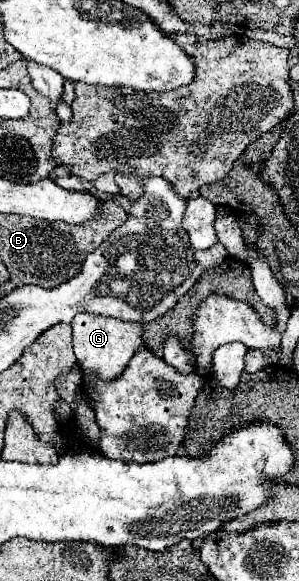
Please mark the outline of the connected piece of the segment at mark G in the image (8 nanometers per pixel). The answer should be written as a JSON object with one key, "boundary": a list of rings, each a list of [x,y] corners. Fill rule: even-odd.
{"boundary":[[[78,313],[72,321],[74,331],[74,353],[78,363],[84,367],[84,371],[98,373],[102,379],[114,379],[122,373],[126,363],[132,359],[136,349],[144,345],[142,341],[142,325],[140,323],[124,323],[112,317],[92,315],[92,313]]]}

